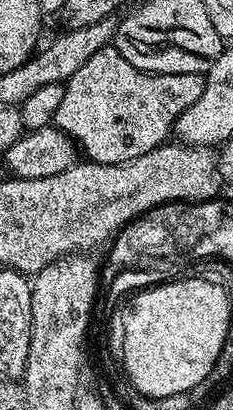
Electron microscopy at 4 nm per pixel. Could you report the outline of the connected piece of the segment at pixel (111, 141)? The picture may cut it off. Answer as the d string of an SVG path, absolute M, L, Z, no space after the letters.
M106 46L99 49L95 54L91 54L91 58L87 58L87 62L83 62L83 66L79 66L79 70L75 70L75 74L71 74L71 78L65 81L64 86L63 102L59 102L59 110L55 110L52 127L65 133L77 145L86 161L95 164L122 164L123 162L131 162L135 158L155 150L159 145L170 139L173 124L179 118L179 114L183 114L189 106L195 106L199 94L203 94L205 78L202 74L155 74L154 72L144 72L135 66L131 66L131 62L127 62L127 58L123 58L123 54L119 54L116 47Z

